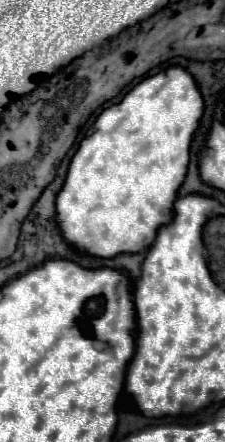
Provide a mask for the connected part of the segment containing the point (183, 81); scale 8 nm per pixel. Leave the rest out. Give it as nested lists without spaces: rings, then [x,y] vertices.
[[[179,66],[141,80],[119,104],[105,108],[71,158],[65,184],[57,194],[55,222],[63,240],[79,252],[97,258],[115,258],[119,254],[139,254],[147,250],[155,240],[157,228],[173,216],[173,200],[185,180],[189,146],[201,114],[203,98],[197,84],[191,74]]]

